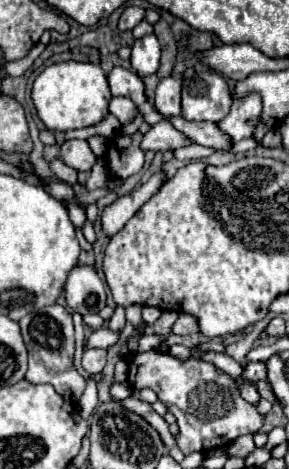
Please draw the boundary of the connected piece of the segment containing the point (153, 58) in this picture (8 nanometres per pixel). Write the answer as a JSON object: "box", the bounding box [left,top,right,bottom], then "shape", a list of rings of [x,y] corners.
{"box":[130,34,160,76],"shape":[[[154,34],[144,36],[134,42],[130,62],[132,62],[132,68],[136,70],[138,76],[156,74],[156,70],[160,66],[160,44]]]}

